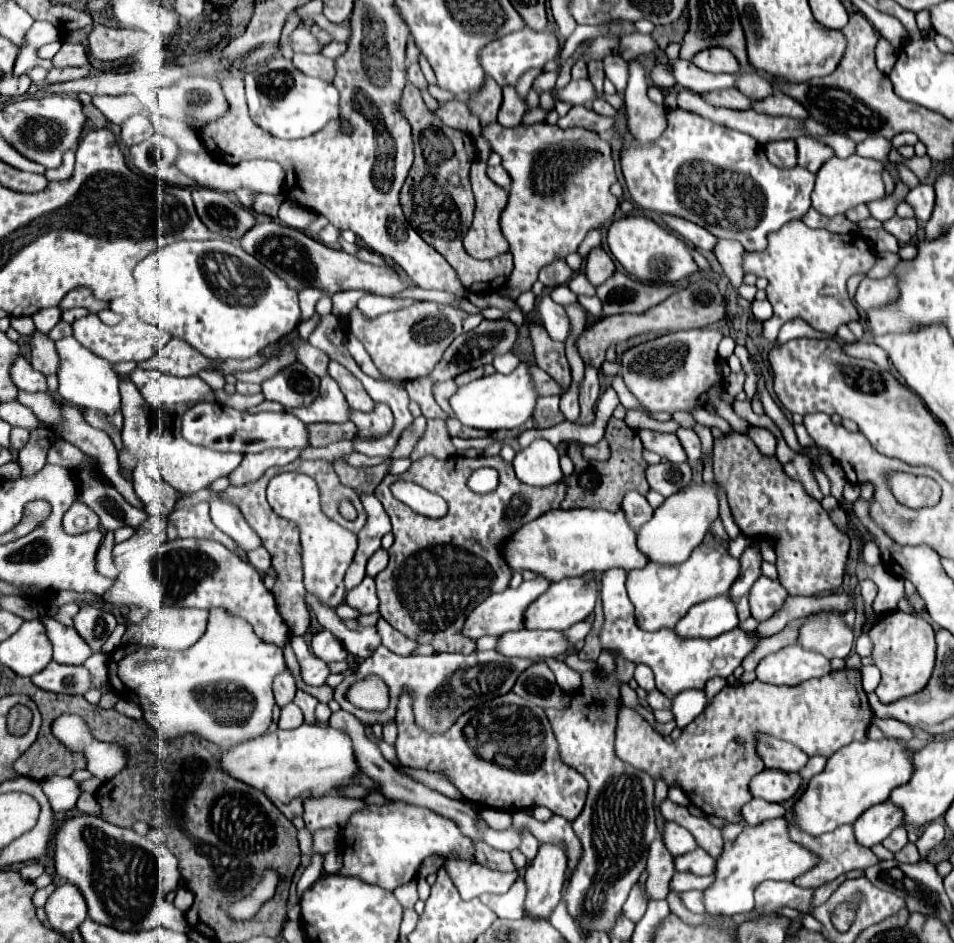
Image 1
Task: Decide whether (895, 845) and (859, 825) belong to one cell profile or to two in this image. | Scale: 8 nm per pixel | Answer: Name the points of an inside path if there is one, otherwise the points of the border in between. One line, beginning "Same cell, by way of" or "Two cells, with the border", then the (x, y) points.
Two cells, with the border (882, 843), (884, 841), (884, 838), (887, 838), (894, 830), (906, 826)

